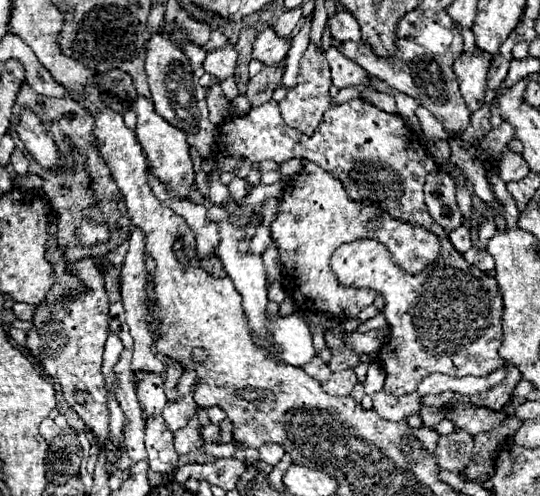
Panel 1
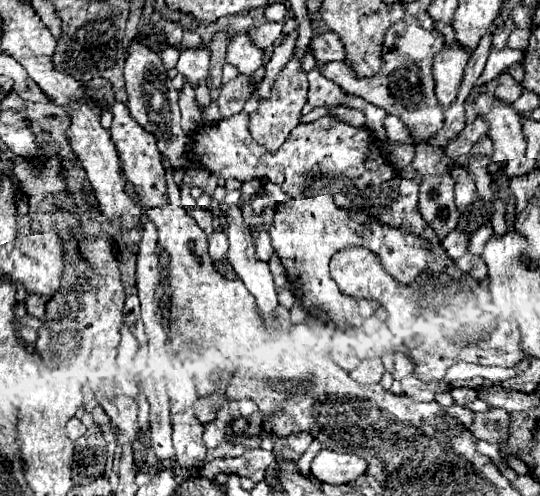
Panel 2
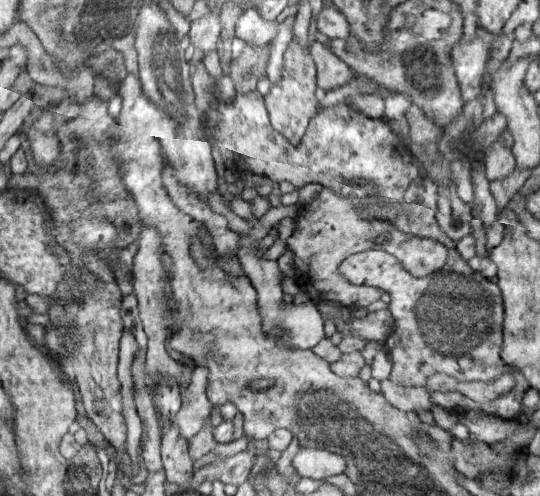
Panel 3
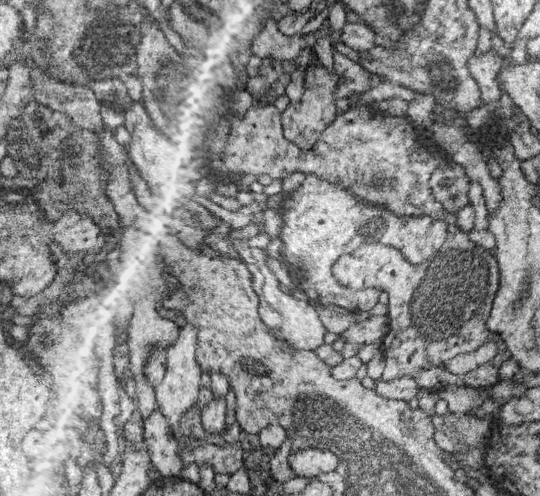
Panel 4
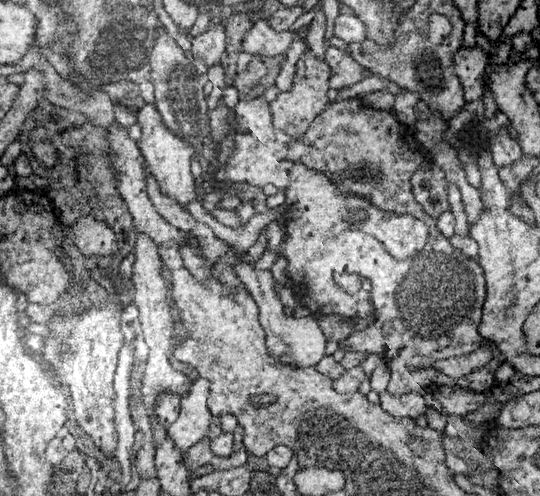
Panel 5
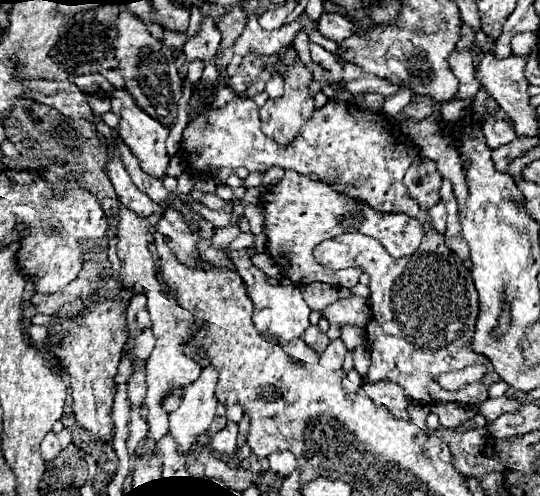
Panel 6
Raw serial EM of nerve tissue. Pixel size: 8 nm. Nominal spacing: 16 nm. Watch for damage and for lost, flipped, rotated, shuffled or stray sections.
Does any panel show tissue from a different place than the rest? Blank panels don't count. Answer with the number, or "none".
none

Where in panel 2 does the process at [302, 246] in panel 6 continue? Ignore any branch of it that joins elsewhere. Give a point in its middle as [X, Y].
[306, 225]

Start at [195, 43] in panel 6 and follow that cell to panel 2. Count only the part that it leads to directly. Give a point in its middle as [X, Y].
[194, 63]

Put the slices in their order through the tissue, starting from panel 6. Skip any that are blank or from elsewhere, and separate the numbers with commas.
6, 4, 5, 3, 1, 2

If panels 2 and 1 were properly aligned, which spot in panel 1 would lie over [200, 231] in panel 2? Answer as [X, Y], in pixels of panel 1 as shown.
[188, 229]

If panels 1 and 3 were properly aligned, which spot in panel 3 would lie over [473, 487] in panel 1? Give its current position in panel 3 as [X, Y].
[489, 495]

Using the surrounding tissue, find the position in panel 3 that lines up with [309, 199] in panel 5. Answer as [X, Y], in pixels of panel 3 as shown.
[336, 221]

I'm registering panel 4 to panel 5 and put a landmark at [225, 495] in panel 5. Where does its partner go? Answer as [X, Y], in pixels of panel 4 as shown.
[217, 472]

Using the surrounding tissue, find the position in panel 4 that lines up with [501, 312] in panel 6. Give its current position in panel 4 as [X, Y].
[521, 286]

